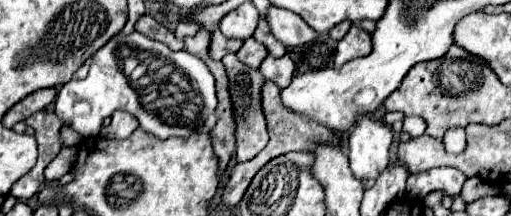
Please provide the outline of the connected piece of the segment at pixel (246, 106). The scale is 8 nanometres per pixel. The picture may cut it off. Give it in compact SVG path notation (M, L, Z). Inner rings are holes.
M235 53L225 55L221 61L227 69L229 93L231 93L233 107L235 107L235 119L237 119L237 131L235 131L235 135L237 135L237 153L235 155L237 155L237 161L241 163L241 161L253 159L259 151L265 149L265 145L269 141L267 127L265 127L265 117L263 117L263 111L261 111L261 103L259 103L261 85L263 85L265 79L257 69L251 69L245 63L241 63Z

